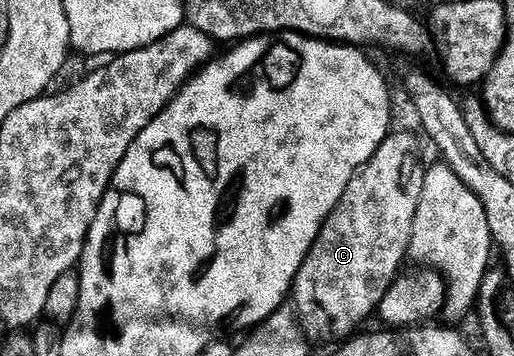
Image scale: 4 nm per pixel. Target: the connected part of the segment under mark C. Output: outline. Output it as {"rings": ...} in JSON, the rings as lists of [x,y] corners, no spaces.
{"rings":[[[399,130],[393,131],[384,139],[382,146],[378,146],[368,163],[357,172],[346,194],[342,194],[338,206],[328,215],[328,221],[320,227],[318,238],[310,254],[306,254],[296,275],[296,282],[290,289],[294,300],[296,296],[295,315],[305,333],[313,337],[348,338],[353,335],[352,328],[358,327],[371,312],[373,315],[379,309],[382,298],[401,271],[400,263],[408,256],[412,222],[422,194],[424,174],[425,169],[420,168],[420,160],[416,157],[415,138],[410,133]]]}

